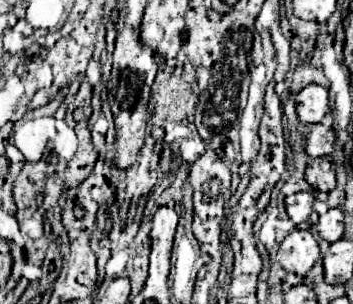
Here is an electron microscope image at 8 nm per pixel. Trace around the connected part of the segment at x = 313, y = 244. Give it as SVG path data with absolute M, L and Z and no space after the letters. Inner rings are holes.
M293 230L281 242L277 252L277 262L293 274L305 274L319 260L317 240L309 230Z

